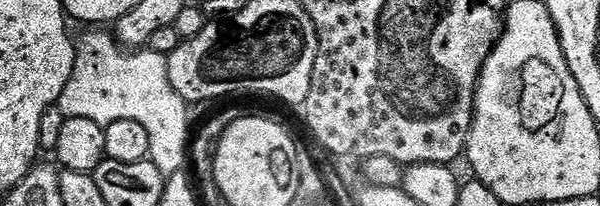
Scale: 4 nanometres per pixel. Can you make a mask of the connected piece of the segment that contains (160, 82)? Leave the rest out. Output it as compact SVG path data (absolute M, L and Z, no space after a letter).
M89 29L82 39L76 40L77 56L75 69L71 73L71 81L61 94L59 104L66 119L87 117L98 121L112 121L114 119L134 119L147 129L147 137L151 137L149 158L165 176L174 175L176 171L186 166L187 156L191 151L191 130L189 131L190 104L185 102L169 80L169 61L166 56L148 49L123 49L112 34L105 29Z

